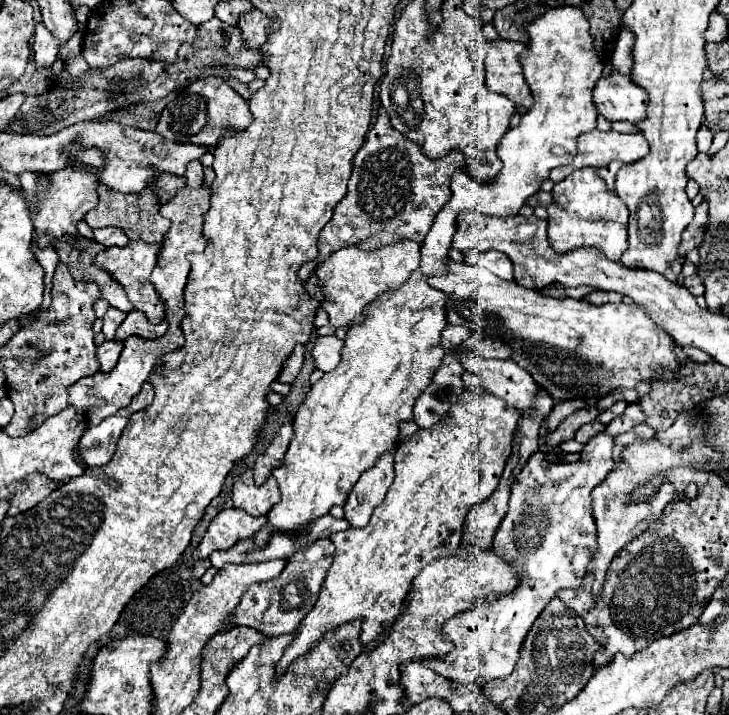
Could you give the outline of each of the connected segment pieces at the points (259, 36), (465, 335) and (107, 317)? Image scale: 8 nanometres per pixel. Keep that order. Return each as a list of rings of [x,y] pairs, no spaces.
[[[250,10],[240,16],[236,26],[240,28],[242,38],[246,40],[246,48],[256,50],[260,44],[264,44],[264,38],[268,38],[268,30],[276,30],[276,20],[266,18],[260,10]]]
[[[448,324],[442,332],[442,346],[444,350],[450,350],[452,346],[458,346],[470,338],[470,332],[466,326],[452,326]]]
[[[108,308],[108,312],[104,314],[104,326],[102,326],[102,332],[104,332],[104,336],[106,336],[106,340],[112,340],[114,338],[114,332],[116,332],[116,328],[124,322],[124,318],[126,318],[126,312],[122,312],[122,310],[116,310],[116,308]]]

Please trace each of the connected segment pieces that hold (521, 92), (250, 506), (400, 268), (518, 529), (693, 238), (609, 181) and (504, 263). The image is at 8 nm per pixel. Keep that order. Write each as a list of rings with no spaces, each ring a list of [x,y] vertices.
[[[502,38],[486,42],[486,86],[492,92],[508,96],[516,104],[530,108],[534,104],[534,98],[518,62],[524,48],[526,46],[522,46],[522,42]]]
[[[246,470],[232,488],[232,502],[236,508],[246,510],[250,516],[266,516],[268,510],[280,502],[280,492],[276,480],[270,476],[266,484],[256,486],[252,480],[252,470]]]
[[[396,242],[396,246],[382,246],[382,250],[364,252],[352,248],[342,248],[320,262],[316,278],[322,288],[324,302],[320,306],[328,312],[330,324],[334,328],[344,328],[362,322],[362,310],[382,292],[398,290],[410,274],[420,264],[420,244],[418,242]]]
[[[600,432],[584,446],[580,460],[574,464],[552,464],[542,452],[532,454],[512,484],[510,508],[492,546],[496,554],[514,566],[522,582],[510,594],[496,596],[484,610],[468,610],[448,620],[444,624],[444,640],[452,642],[454,648],[442,658],[422,658],[428,668],[452,682],[474,682],[480,688],[494,678],[512,674],[518,650],[538,614],[560,588],[580,588],[586,576],[586,566],[596,550],[590,492],[614,470],[612,448],[614,440]]]
[[[702,202],[696,208],[694,220],[688,224],[688,230],[684,230],[684,234],[682,234],[682,244],[680,244],[680,262],[682,264],[686,262],[686,252],[694,250],[694,248],[698,248],[702,244],[706,226],[708,226],[708,204]]]
[[[610,162],[608,166],[604,166],[604,168],[598,170],[598,176],[604,180],[606,190],[614,190],[614,180],[616,180],[616,174],[618,174],[618,170],[622,166],[624,166],[622,162]]]
[[[466,250],[464,252],[464,262],[466,264],[474,264],[474,266],[482,266],[488,268],[492,274],[496,274],[502,280],[514,280],[512,276],[512,262],[506,254],[500,254],[496,250]]]

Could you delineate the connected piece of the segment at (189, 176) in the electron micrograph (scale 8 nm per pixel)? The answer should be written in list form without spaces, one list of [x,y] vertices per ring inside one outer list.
[[[198,160],[194,162],[188,162],[188,168],[186,168],[186,174],[184,174],[186,182],[190,186],[202,186],[202,180],[204,180],[204,172],[202,172],[202,164]]]

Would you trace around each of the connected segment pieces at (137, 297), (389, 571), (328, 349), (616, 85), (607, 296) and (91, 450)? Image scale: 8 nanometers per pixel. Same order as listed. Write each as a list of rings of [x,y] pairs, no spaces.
[[[136,240],[136,242],[130,242],[126,248],[106,248],[104,252],[100,252],[94,258],[94,264],[100,270],[108,272],[124,288],[134,310],[142,312],[148,318],[148,322],[152,322],[152,324],[158,324],[164,318],[164,306],[158,306],[158,302],[162,302],[162,300],[160,300],[154,284],[150,282],[152,268],[156,266],[158,248],[160,248],[160,244],[146,244],[146,242]]]
[[[466,388],[444,420],[430,428],[418,428],[414,436],[400,442],[394,454],[394,482],[384,502],[374,508],[370,522],[364,528],[330,534],[336,546],[334,562],[316,604],[276,664],[278,674],[284,674],[290,662],[306,654],[328,630],[344,622],[362,620],[360,640],[364,646],[390,630],[402,610],[412,578],[434,558],[456,550],[462,542],[468,510],[488,500],[498,486],[520,416],[518,408],[484,388]]]
[[[320,336],[312,348],[312,360],[322,372],[330,372],[340,362],[342,340],[336,336]]]
[[[610,72],[600,78],[594,86],[594,104],[598,114],[608,122],[626,120],[630,124],[644,120],[646,114],[646,92],[638,88],[630,76]]]
[[[596,290],[592,294],[588,294],[584,298],[586,302],[590,304],[608,304],[608,302],[614,302],[614,304],[620,304],[622,302],[622,296],[618,292],[606,292],[606,290]]]
[[[110,416],[110,418],[104,418],[98,426],[90,426],[78,442],[78,450],[84,464],[102,466],[104,462],[108,462],[114,454],[116,442],[126,424],[128,424],[128,418]]]

